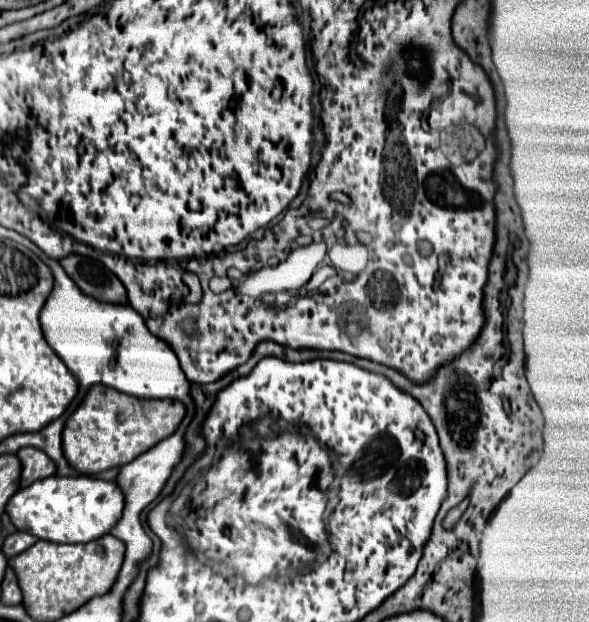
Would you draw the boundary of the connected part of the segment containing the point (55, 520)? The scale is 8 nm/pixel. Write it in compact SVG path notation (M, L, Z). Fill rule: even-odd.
M47 477L19 489L7 503L7 515L19 531L51 543L89 543L111 531L123 511L121 489L95 477Z

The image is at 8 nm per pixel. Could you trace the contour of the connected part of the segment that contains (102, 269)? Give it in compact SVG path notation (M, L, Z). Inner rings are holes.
M69 255L67 259L61 259L61 265L85 295L103 303L127 305L127 289L105 265L81 259L79 255Z

